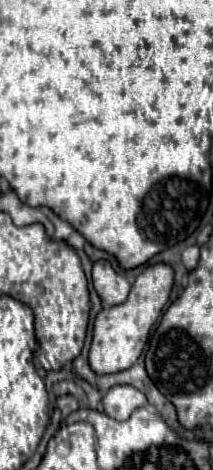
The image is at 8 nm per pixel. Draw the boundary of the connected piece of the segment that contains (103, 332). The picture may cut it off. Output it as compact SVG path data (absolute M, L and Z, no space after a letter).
M154 264L142 272L132 284L124 304L102 308L94 322L94 338L90 346L90 368L96 374L114 374L130 368L142 354L152 326L162 316L174 284L174 270L168 264Z

